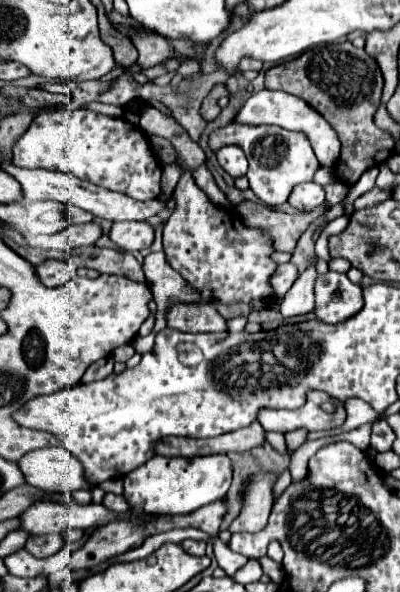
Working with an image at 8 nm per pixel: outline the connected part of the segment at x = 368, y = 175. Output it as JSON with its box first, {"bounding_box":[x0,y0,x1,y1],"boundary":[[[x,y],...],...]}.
{"bounding_box":[343,166,379,214],"boundary":[[[373,166],[373,168],[369,168],[369,170],[365,170],[365,172],[363,172],[363,176],[359,178],[359,182],[351,186],[351,190],[349,190],[347,198],[343,200],[343,202],[345,202],[345,214],[351,214],[351,212],[353,212],[353,200],[355,200],[357,196],[365,194],[367,190],[371,190],[371,188],[375,186],[377,172],[379,172],[379,168],[377,168],[377,166]]]}

